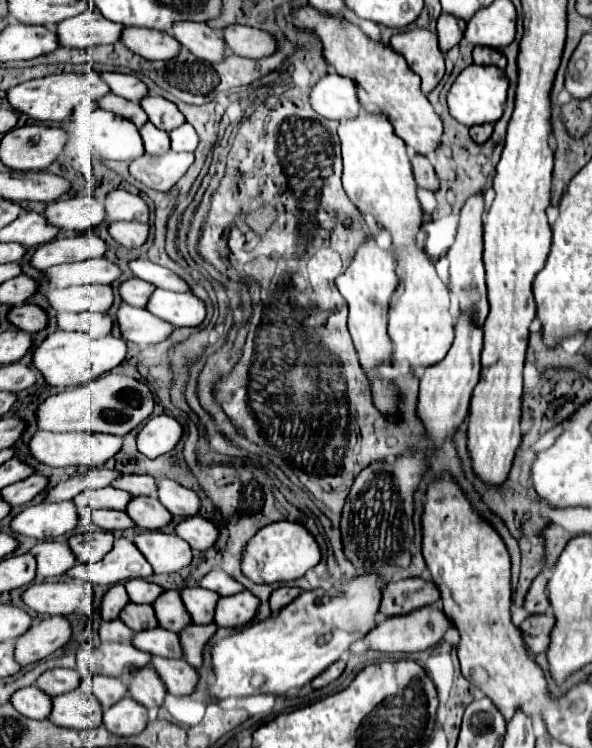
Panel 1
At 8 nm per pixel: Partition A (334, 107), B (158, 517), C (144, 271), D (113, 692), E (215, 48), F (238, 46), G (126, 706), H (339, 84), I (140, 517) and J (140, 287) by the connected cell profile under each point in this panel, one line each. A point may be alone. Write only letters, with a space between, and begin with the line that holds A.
A H
B I
C
D
E
F
G
J

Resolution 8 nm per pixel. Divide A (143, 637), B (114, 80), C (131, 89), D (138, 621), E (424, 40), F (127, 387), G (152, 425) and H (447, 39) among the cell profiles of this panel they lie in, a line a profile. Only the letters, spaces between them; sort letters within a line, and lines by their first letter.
A
B C
D
E
F
G
H

